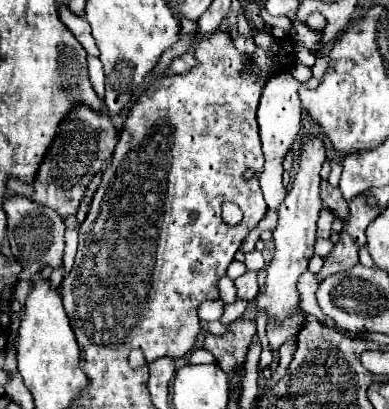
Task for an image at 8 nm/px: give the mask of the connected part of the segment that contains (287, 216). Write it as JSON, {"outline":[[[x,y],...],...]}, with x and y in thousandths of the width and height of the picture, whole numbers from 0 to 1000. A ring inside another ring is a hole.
{"outline":[[[792,333],[781,337],[771,357],[771,411],[761,421],[756,450],[746,455],[730,494],[715,509],[715,553],[704,562],[704,621],[699,641],[684,655],[689,680],[684,680],[684,709],[663,719],[658,748],[663,758],[684,758],[689,773],[710,773],[720,782],[740,778],[746,763],[771,743],[766,709],[761,709],[761,685],[776,665],[792,655],[792,636],[802,631],[802,606],[812,592],[812,538],[828,513],[828,489],[823,489],[823,411],[838,391],[838,352],[817,333]]]}

